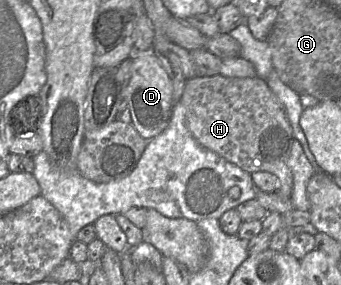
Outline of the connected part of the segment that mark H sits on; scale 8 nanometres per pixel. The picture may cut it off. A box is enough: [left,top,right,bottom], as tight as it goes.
[181,75,293,198]

